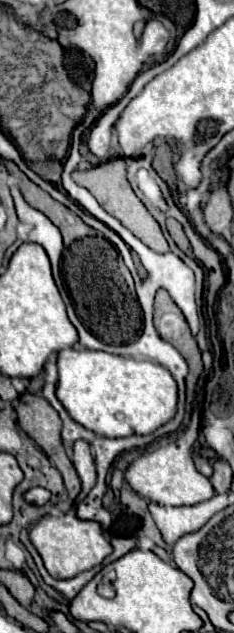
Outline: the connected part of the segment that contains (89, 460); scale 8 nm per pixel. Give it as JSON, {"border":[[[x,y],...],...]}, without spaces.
{"border":[[[75,441],[73,447],[73,465],[79,473],[81,479],[81,495],[87,495],[91,491],[91,487],[95,485],[97,479],[97,471],[95,471],[95,459],[91,457],[91,447],[87,441]]]}

